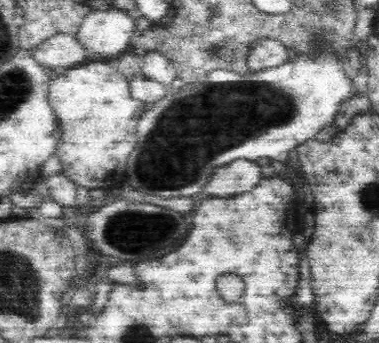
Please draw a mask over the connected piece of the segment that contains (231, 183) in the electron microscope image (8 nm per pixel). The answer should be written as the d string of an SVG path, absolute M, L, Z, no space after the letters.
M236 157L213 169L202 189L203 195L227 198L249 192L263 179L260 167L254 158Z

